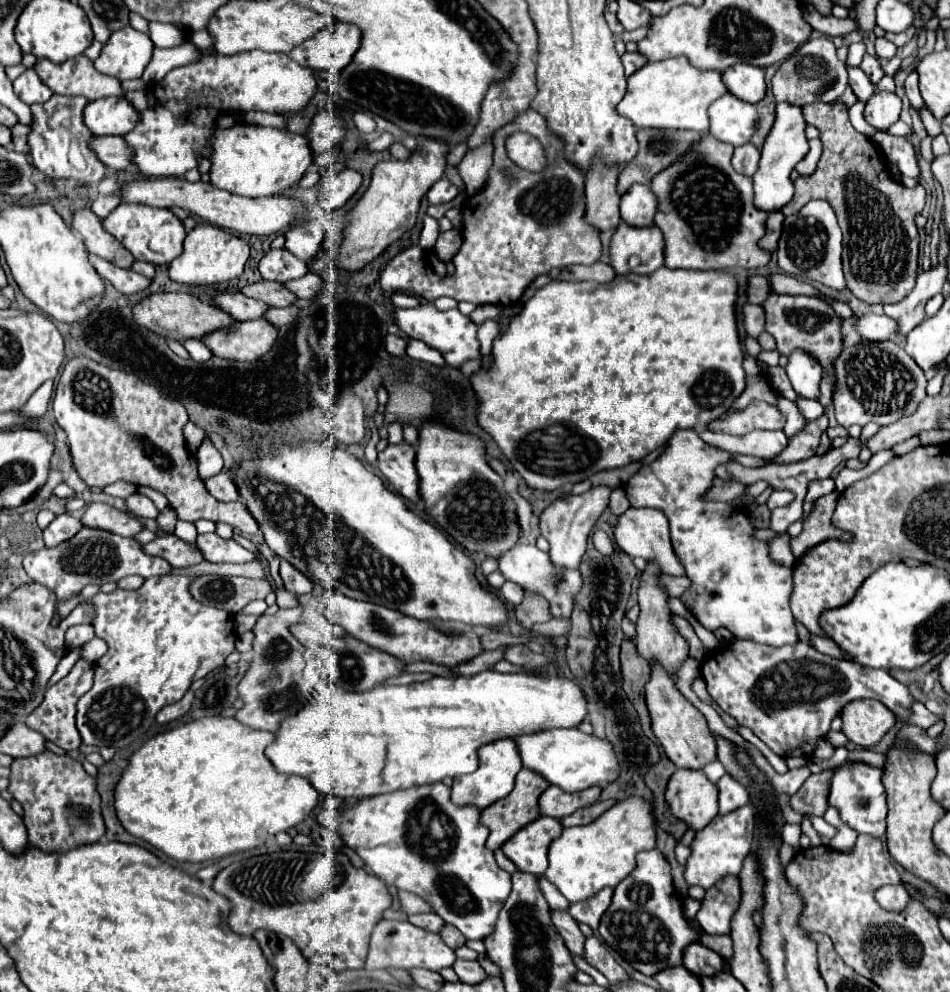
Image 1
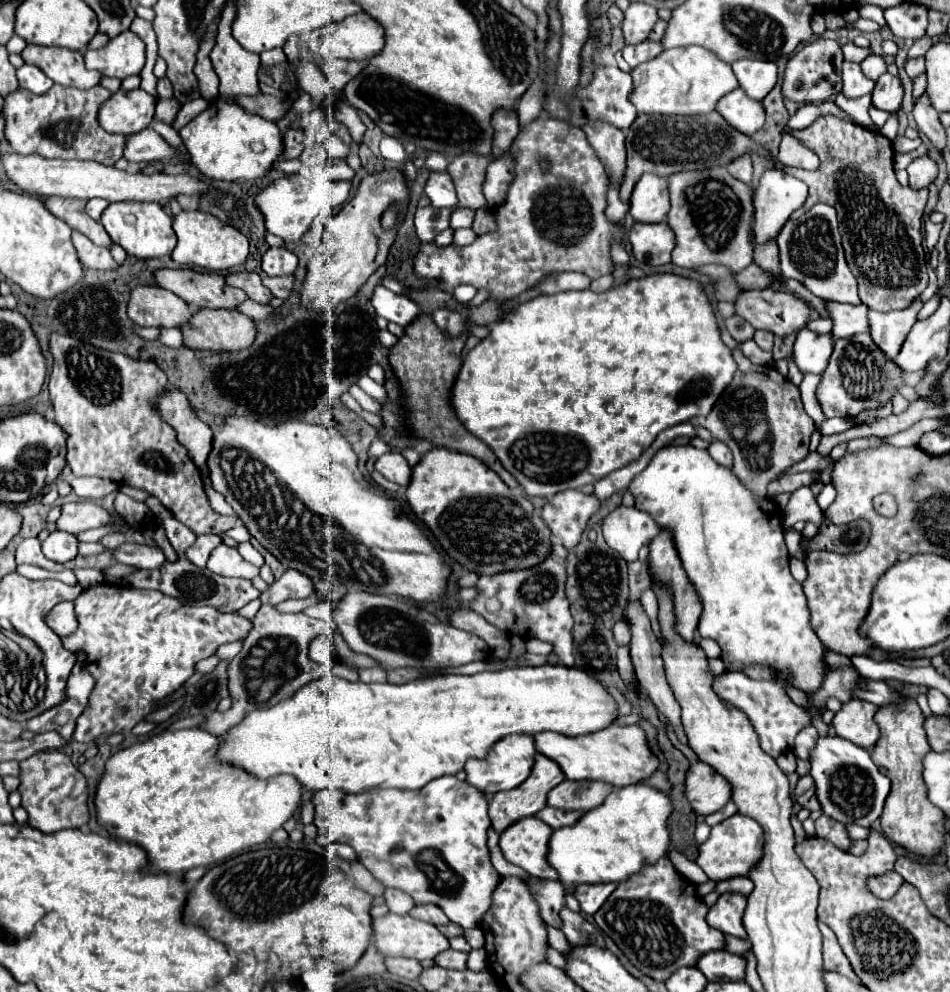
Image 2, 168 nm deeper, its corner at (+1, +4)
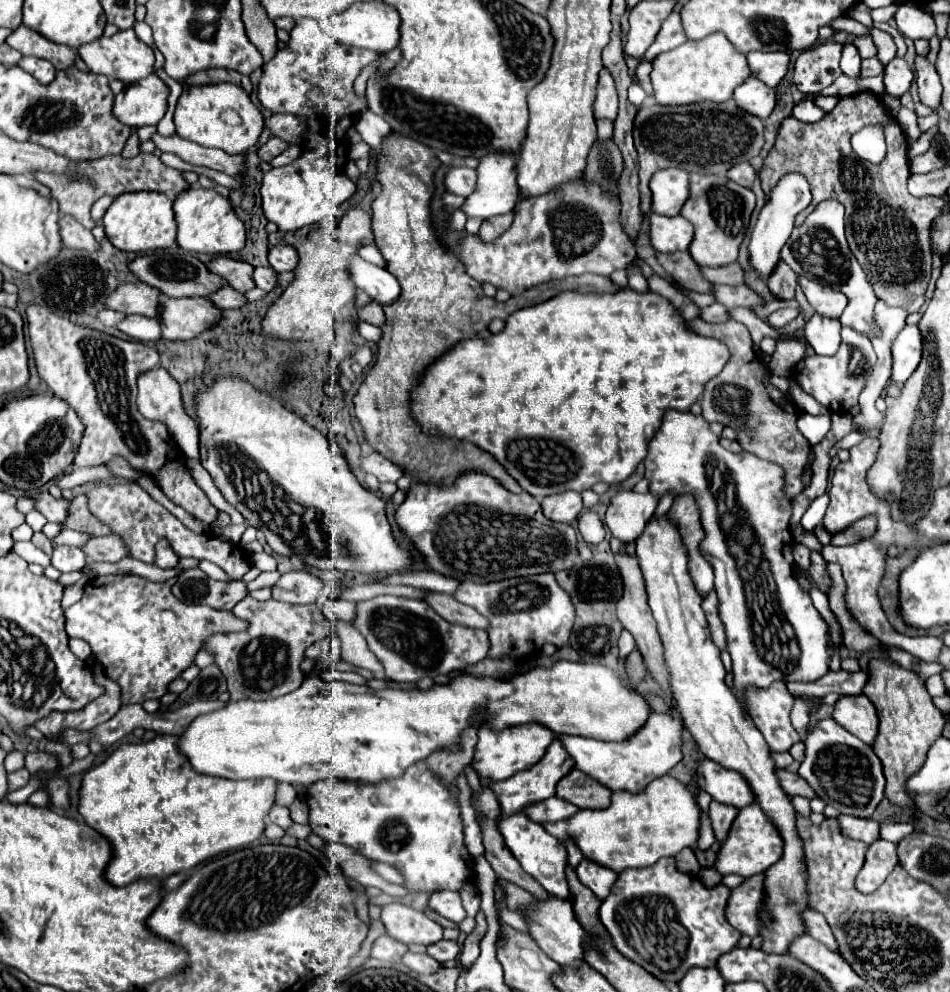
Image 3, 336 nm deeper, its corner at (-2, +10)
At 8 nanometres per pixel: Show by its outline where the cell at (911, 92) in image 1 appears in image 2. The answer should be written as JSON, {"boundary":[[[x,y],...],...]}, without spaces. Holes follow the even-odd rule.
{"boundary":[[[920,56],[920,58],[910,58],[910,60],[906,62],[906,72],[908,72],[910,78],[916,78],[918,74],[922,74],[922,72],[924,72],[924,56]]]}

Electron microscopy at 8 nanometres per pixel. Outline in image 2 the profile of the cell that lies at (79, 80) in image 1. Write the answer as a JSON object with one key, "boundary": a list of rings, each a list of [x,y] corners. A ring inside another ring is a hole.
{"boundary":[[[28,44],[22,50],[22,58],[26,64],[38,66],[48,78],[62,86],[76,86],[88,90],[96,86],[102,78],[102,74],[84,68],[84,58],[80,52],[72,52],[66,48]]]}

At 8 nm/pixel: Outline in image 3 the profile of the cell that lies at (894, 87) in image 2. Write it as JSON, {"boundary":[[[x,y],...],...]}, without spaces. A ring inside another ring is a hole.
{"boundary":[[[893,58],[887,66],[885,66],[885,92],[893,98],[901,98],[913,82],[913,70],[907,66],[907,62],[903,58]]]}

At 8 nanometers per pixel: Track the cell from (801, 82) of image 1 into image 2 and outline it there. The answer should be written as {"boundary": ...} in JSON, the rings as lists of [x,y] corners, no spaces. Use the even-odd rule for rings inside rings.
{"boundary":[[[818,38],[812,44],[806,44],[800,52],[796,52],[786,66],[784,82],[782,82],[782,94],[784,98],[790,98],[800,104],[812,104],[812,102],[826,102],[834,98],[842,90],[842,48],[836,40]]]}

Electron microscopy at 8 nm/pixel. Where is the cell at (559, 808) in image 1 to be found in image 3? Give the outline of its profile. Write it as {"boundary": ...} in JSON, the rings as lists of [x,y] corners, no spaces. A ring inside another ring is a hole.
{"boundary":[[[573,768],[557,784],[557,796],[579,808],[607,808],[611,802],[611,790],[599,784],[595,778]]]}

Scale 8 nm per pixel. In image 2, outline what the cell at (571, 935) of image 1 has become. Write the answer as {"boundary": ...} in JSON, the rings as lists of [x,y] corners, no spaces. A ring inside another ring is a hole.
{"boundary":[[[528,878],[526,886],[530,890],[530,894],[534,896],[534,900],[538,902],[540,908],[540,916],[544,922],[548,922],[550,926],[560,928],[560,906],[566,904],[564,900],[564,884],[558,880],[540,880],[540,878]]]}

